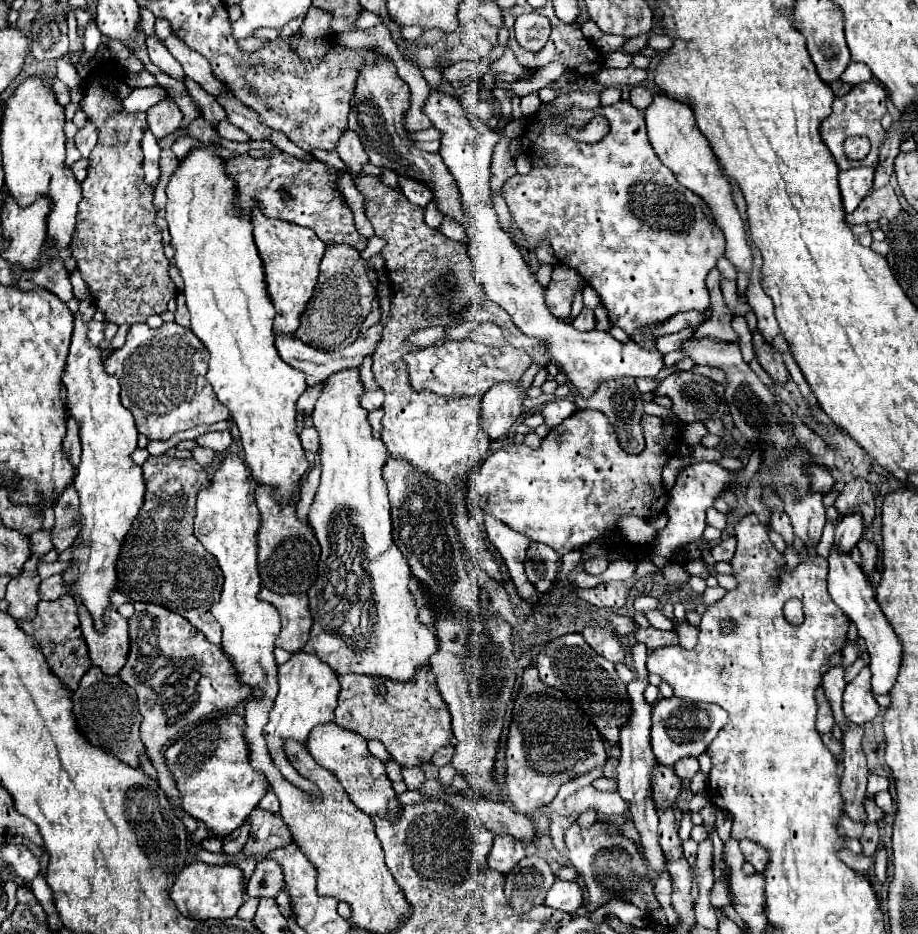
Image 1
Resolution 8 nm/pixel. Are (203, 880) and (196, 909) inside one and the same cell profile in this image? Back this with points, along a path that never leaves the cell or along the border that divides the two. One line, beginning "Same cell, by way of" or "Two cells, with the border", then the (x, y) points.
Same cell, by way of (203, 906)

